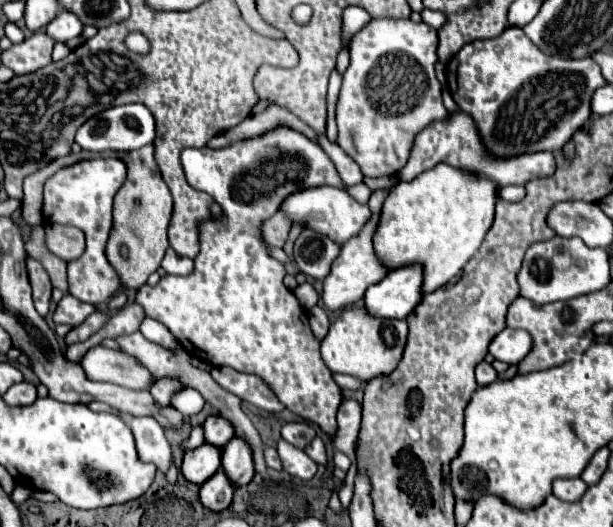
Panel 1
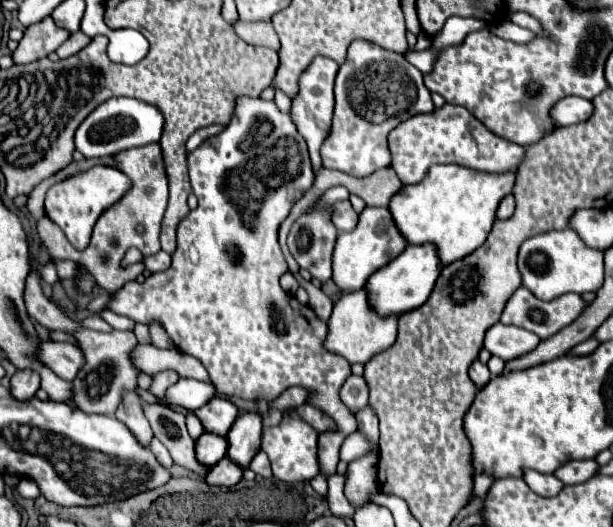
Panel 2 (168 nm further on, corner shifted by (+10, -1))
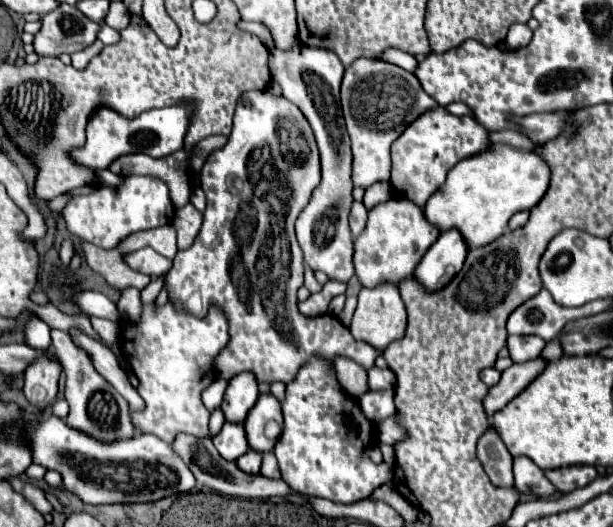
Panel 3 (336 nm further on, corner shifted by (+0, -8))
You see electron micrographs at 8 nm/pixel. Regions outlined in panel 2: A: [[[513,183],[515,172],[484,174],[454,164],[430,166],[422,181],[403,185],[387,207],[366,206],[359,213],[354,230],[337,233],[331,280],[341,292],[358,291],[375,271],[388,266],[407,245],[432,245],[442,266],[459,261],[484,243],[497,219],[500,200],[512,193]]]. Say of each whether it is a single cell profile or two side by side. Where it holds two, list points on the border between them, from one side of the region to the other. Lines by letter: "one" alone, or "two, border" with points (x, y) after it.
A: two, border (387, 207), (396, 230), (407, 244)

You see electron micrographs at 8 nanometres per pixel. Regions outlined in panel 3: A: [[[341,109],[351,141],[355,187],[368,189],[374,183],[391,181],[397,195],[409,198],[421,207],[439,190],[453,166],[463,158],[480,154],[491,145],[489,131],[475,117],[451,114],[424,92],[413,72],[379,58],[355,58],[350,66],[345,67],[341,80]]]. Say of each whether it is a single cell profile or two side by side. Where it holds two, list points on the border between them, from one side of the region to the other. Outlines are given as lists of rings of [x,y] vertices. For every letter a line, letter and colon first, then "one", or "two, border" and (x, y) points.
A: two, border (438, 105), (420, 113), (390, 145), (391, 180)

